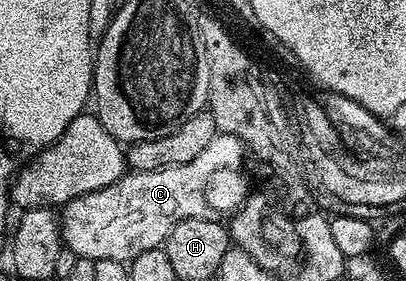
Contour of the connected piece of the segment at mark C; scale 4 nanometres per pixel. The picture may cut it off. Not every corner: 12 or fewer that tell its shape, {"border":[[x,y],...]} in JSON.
{"border":[[219,132],[176,168],[135,170],[61,207],[65,249],[130,263],[180,220],[251,193]]}

